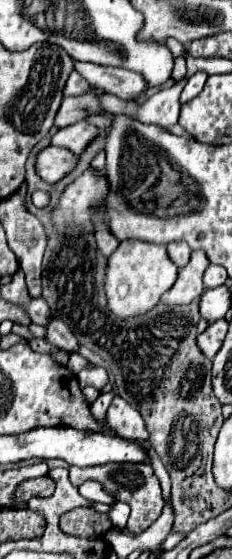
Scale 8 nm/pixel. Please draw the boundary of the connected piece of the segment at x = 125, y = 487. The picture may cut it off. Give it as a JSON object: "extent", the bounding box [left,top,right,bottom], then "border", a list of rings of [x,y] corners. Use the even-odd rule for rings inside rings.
{"extent":[69,463,163,535],"border":[[[109,463],[109,465],[101,465],[101,467],[69,467],[69,479],[75,487],[79,487],[83,481],[93,479],[97,483],[101,483],[101,487],[115,495],[119,501],[125,501],[131,507],[131,519],[127,523],[127,531],[133,535],[139,535],[141,531],[145,531],[151,523],[157,521],[157,517],[163,511],[163,497],[161,497],[161,487],[159,487],[159,479],[155,477],[151,465],[137,465],[137,463]]]}

